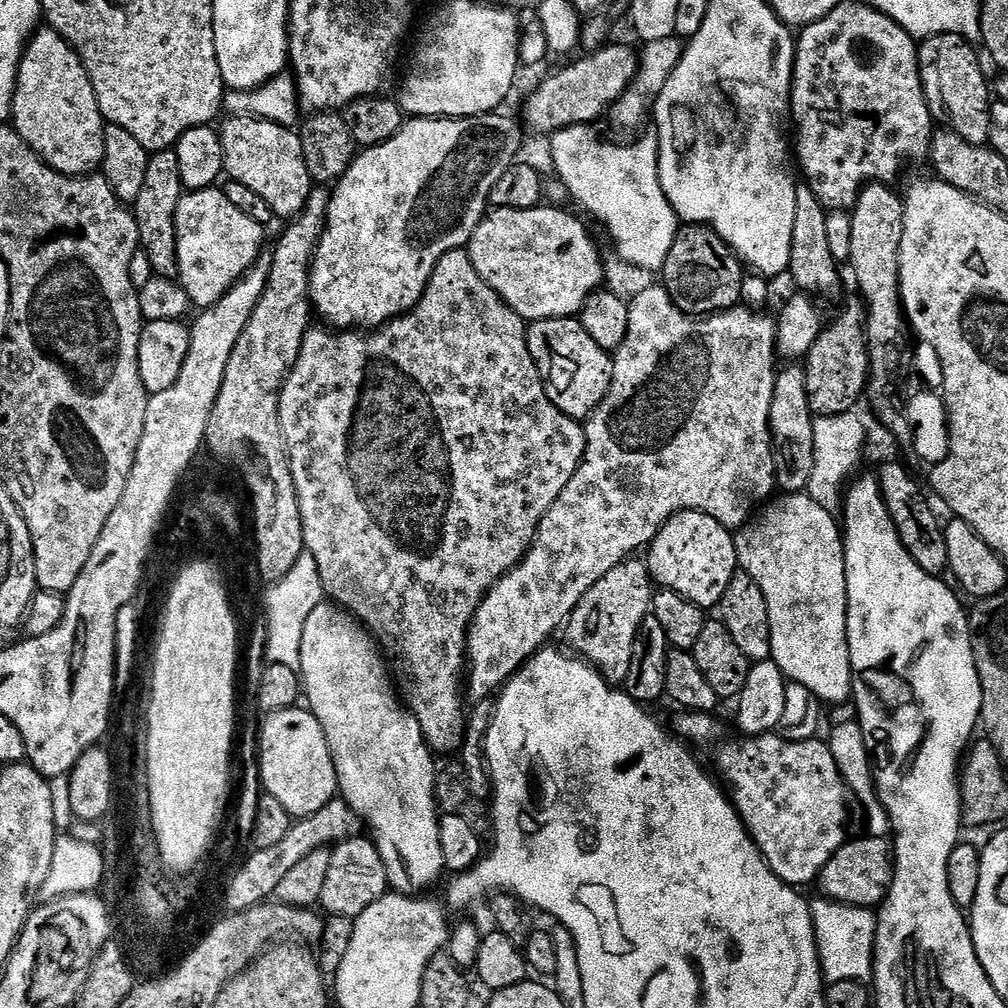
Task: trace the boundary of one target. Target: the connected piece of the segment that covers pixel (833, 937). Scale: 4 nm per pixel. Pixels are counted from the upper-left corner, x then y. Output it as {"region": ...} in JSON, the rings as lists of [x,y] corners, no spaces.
{"region":[[[812,900],[812,925],[816,949],[820,955],[820,971],[828,984],[834,982],[868,982],[873,979],[876,963],[876,925],[878,916],[871,908],[855,908],[837,900]]]}

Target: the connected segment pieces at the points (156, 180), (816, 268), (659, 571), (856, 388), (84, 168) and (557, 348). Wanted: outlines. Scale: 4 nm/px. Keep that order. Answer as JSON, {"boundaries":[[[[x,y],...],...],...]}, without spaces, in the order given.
{"boundaries":[[[[175,150],[154,152],[149,155],[146,179],[134,205],[134,215],[140,239],[139,251],[150,257],[153,273],[162,278],[176,280],[180,274],[178,266],[178,234],[176,215],[178,202],[186,195],[186,189],[178,170],[178,154]]],[[[807,186],[797,187],[796,197],[794,198],[794,240],[790,242],[790,266],[788,272],[790,277],[792,276],[793,282],[800,287],[797,289],[801,293],[811,294],[821,301],[836,300],[840,296],[840,272],[836,269],[839,268],[838,262],[834,258],[834,254],[830,254],[830,245],[826,238],[827,217],[828,212],[822,206],[822,202],[818,202],[814,190],[810,190]]],[[[680,512],[669,518],[653,538],[646,552],[646,563],[653,581],[661,589],[682,594],[682,598],[694,602],[699,608],[711,610],[719,605],[722,594],[726,594],[726,586],[730,586],[732,575],[738,571],[736,541],[733,533],[714,522],[714,518],[701,512]]],[[[863,311],[844,312],[832,325],[821,327],[820,336],[814,346],[808,351],[802,364],[806,374],[806,398],[810,398],[810,410],[813,417],[837,416],[843,412],[853,411],[860,396],[865,395],[870,379],[870,365],[868,362],[868,334],[866,331],[866,316]]],[[[41,27],[29,39],[20,69],[16,75],[16,93],[12,96],[11,123],[16,133],[30,145],[45,164],[63,176],[87,176],[95,173],[104,163],[104,129],[106,121],[100,113],[94,86],[80,56],[52,28]]],[[[579,319],[533,320],[528,324],[528,349],[546,381],[548,397],[562,414],[572,420],[585,421],[610,390],[612,356],[586,334]]]]}

